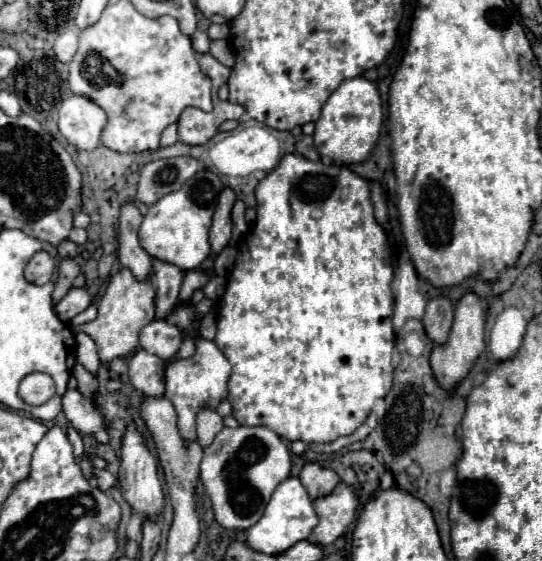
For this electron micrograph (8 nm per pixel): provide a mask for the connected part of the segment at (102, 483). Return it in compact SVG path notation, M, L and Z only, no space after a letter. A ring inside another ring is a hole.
M94 468L94 476L96 476L96 480L98 480L100 490L108 490L108 488L112 488L112 486L116 484L116 478L114 478L114 476L112 476L108 470Z

